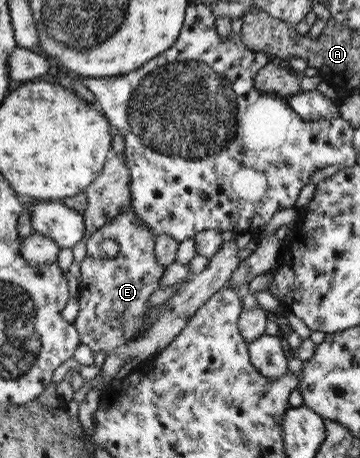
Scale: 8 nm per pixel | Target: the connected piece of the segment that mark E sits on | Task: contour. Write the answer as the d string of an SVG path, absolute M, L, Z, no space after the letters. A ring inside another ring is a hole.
M132 205L98 228L87 241L87 249L85 260L79 263L82 279L79 280L79 311L74 325L81 332L82 343L88 345L90 351L110 354L147 331L151 320L147 313L156 312L149 300L161 287L165 267L158 261L155 233L139 218ZM106 239L116 241L120 247L113 259L102 254L100 243Z

